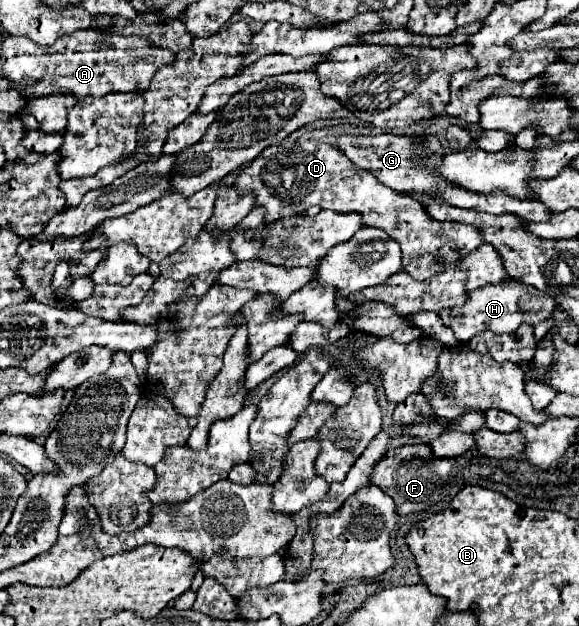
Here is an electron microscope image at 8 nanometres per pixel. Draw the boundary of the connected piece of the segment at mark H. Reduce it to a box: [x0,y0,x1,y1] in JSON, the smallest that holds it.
[439,277,557,343]

